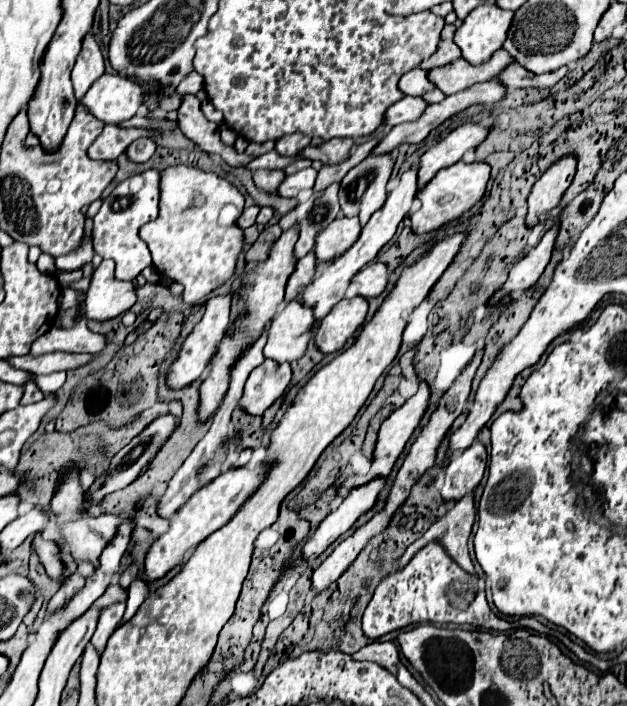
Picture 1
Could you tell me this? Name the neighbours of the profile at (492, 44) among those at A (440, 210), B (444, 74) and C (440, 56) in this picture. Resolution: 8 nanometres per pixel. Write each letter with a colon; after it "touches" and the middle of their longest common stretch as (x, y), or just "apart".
A: apart
B: touches (482, 61)
C: touches (455, 43)

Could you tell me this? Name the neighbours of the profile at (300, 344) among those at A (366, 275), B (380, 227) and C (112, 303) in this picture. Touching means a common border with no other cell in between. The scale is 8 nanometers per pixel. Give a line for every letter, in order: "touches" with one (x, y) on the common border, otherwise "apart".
A: apart
B: touches (309, 309)
C: apart

